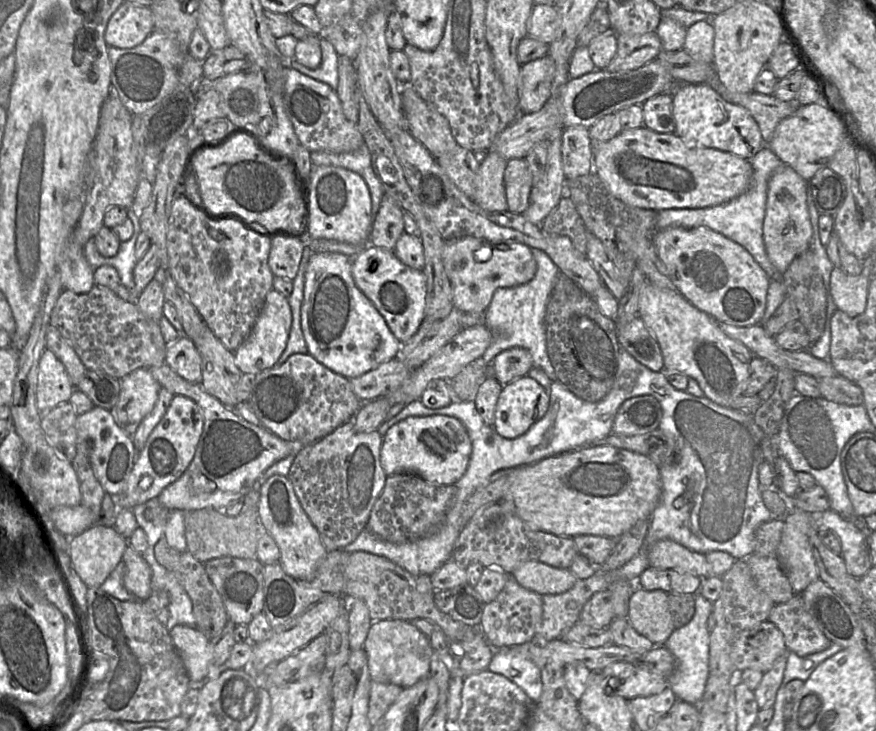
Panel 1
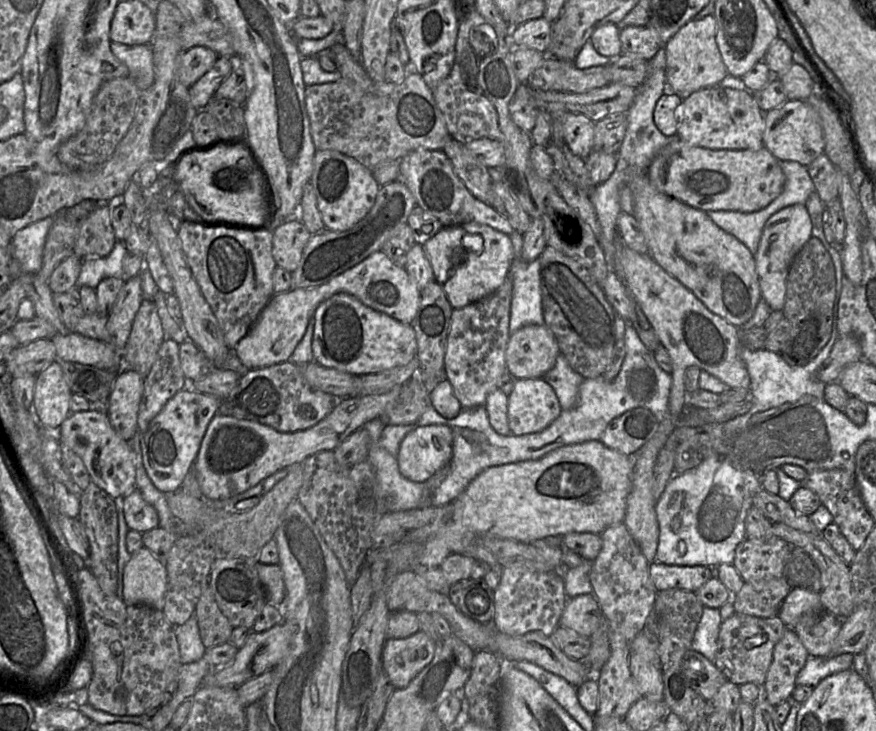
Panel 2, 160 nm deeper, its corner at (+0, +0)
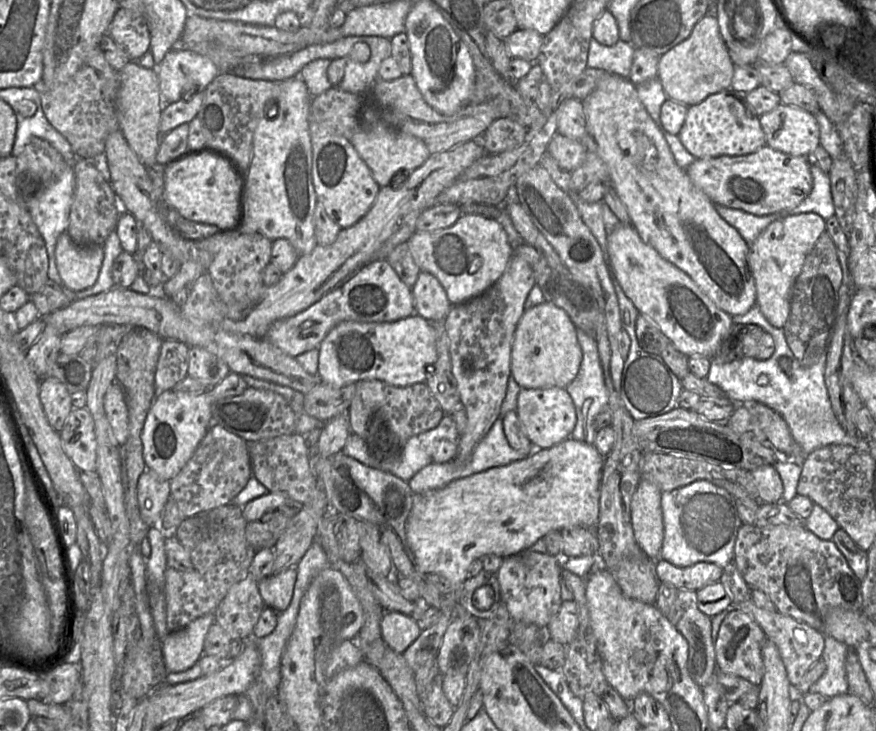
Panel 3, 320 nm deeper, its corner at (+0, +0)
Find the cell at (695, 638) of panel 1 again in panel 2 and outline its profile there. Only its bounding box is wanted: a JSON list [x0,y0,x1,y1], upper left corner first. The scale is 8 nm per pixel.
[691,607,722,663]

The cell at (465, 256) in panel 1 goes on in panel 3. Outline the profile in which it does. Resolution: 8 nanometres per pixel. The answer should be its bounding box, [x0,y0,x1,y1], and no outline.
[408,214,513,306]

